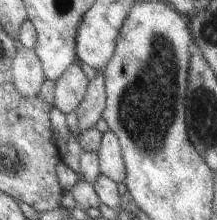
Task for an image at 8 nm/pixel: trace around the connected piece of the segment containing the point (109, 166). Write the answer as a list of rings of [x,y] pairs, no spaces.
[[[111,129],[101,133],[96,152],[99,159],[99,173],[108,176],[114,183],[122,182],[125,175],[121,149]]]

